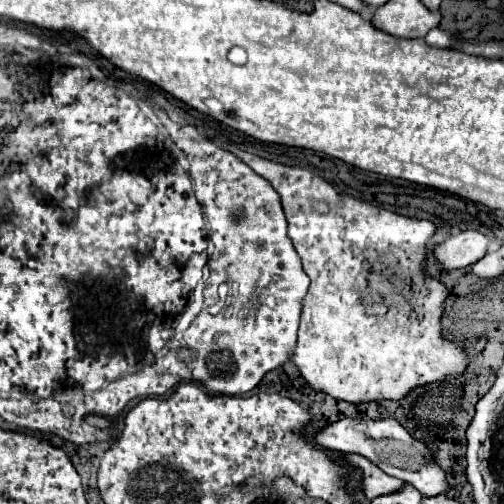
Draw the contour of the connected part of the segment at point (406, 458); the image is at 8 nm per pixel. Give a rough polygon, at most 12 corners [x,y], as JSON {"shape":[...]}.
{"shape":[[345,417],[313,441],[357,453],[421,495],[449,489],[431,451],[389,419]]}

